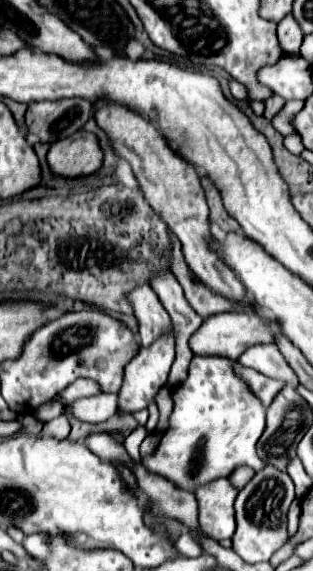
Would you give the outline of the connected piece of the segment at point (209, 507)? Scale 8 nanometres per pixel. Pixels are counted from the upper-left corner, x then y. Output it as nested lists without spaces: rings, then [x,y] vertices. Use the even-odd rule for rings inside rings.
[[[228,478],[214,480],[206,488],[198,488],[198,528],[188,530],[188,534],[202,544],[202,538],[226,540],[232,538],[236,530],[234,522],[234,500],[238,492]]]

